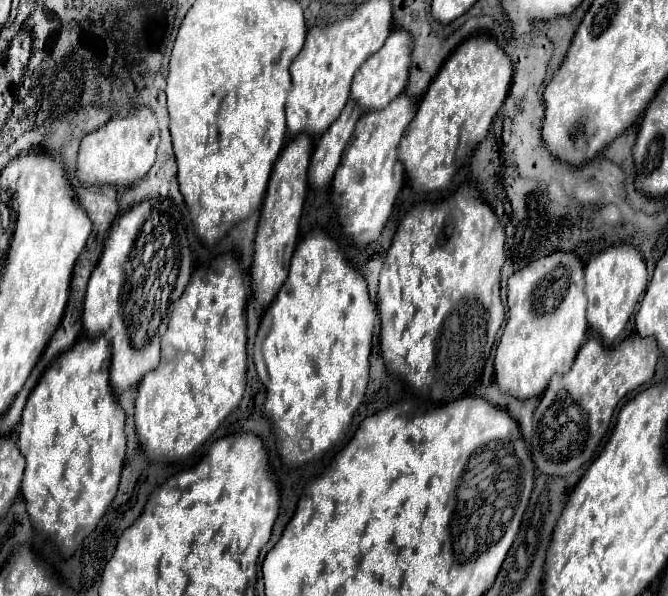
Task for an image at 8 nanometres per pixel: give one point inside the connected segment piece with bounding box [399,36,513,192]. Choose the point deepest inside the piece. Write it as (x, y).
(454, 116)

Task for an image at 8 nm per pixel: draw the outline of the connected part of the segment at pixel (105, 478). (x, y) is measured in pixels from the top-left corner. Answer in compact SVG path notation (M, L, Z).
M97 336L93 340L91 338L83 338L71 350L63 352L51 364L51 368L45 370L43 378L39 380L39 384L31 392L31 396L29 396L27 404L25 404L25 410L23 410L21 426L19 426L19 450L23 452L23 456L27 460L21 492L23 492L25 502L27 502L27 512L29 512L31 524L33 524L33 528L37 532L49 536L49 540L55 540L55 544L57 544L57 548L61 550L63 556L71 556L77 550L77 546L83 542L83 538L89 536L97 528L99 520L105 516L111 500L115 498L117 486L119 486L119 476L121 476L121 468L123 468L123 460L125 460L125 412L123 412L123 408L119 406L119 402L115 400L115 396L113 396L113 392L109 388L109 358L111 358L111 344L109 344L107 336Z

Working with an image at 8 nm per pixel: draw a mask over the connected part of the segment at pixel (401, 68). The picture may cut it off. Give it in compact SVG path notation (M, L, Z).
M393 30L387 38L387 42L375 52L355 74L353 86L351 86L351 98L357 102L357 106L363 112L381 110L389 102L393 102L407 84L409 64L411 64L411 36L405 30Z

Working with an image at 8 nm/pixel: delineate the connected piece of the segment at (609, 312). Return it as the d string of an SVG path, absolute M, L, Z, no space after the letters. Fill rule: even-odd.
M629 244L611 246L589 260L585 266L585 294L589 298L587 320L593 330L603 338L603 346L611 346L615 338L623 332L629 316L635 310L635 304L647 288L647 268L645 260L637 248Z

